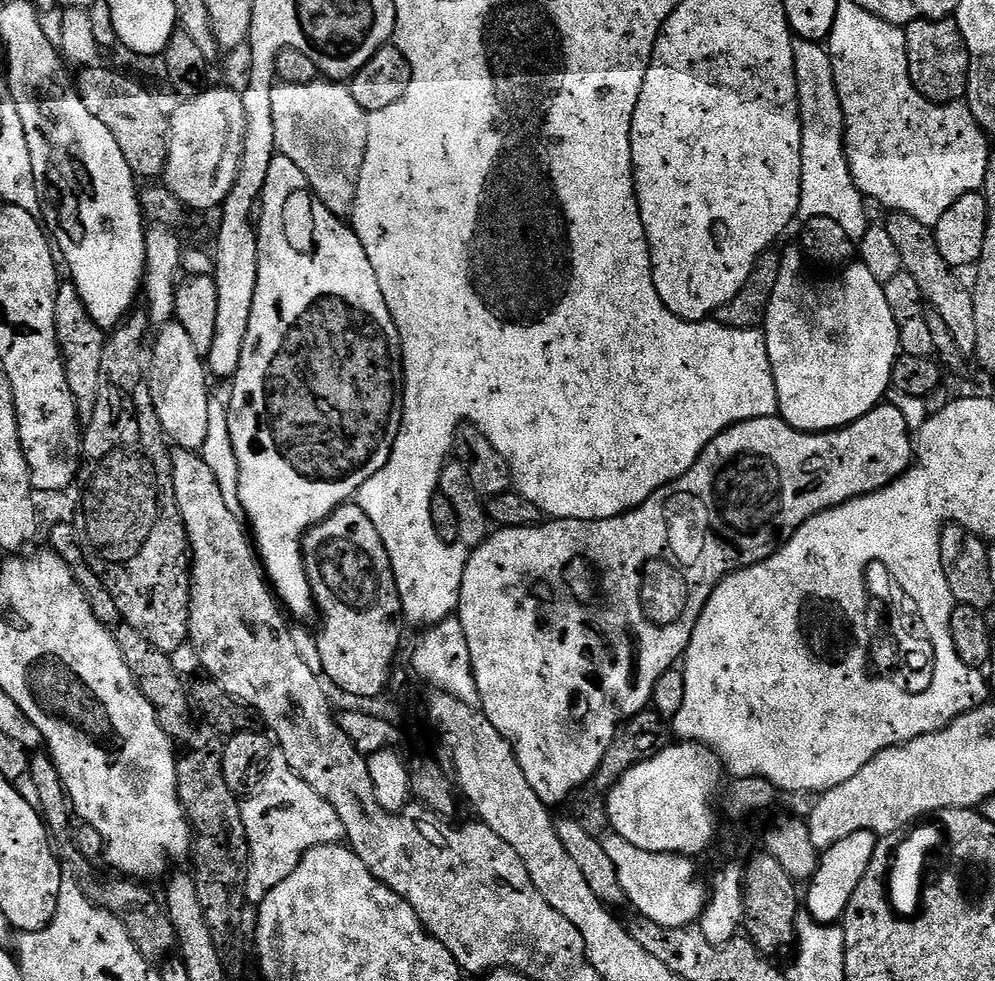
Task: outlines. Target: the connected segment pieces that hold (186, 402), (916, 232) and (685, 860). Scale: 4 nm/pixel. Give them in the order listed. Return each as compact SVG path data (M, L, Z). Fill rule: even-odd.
M173 322L155 333L150 369L154 410L158 410L158 422L162 422L165 437L175 447L200 452L206 442L210 405L208 380L210 373L205 357L194 347L184 327Z
M892 212L886 221L890 238L894 238L894 246L898 246L898 254L902 254L902 269L909 272L920 284L927 307L933 312L942 314L946 322L946 330L957 344L958 350L966 358L975 357L978 346L978 325L974 323L974 298L967 287L960 285L957 273L938 254L938 242L933 229L927 228L918 218L910 218L905 212Z
M615 834L603 837L602 843L610 862L614 862L614 870L618 870L618 882L624 891L624 899L637 908L639 915L645 920L654 922L659 928L687 928L699 921L700 915L710 900L710 892L700 881L696 873L697 861L691 856L681 856L678 852L647 852L630 842L626 838Z

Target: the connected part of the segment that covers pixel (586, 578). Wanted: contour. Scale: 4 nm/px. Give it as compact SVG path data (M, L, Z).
M888 403L877 404L853 424L847 424L845 428L834 428L831 432L800 432L797 428L791 428L779 415L744 420L718 434L718 438L714 438L710 446L702 450L702 454L696 459L694 466L686 470L686 474L682 474L665 488L659 488L657 492L650 494L650 498L646 498L646 502L623 512L621 516L601 520L552 518L529 528L500 528L493 531L479 546L471 549L466 570L462 574L458 619L462 622L462 630L466 630L466 646L470 646L474 682L480 695L479 707L484 716L494 722L494 730L498 730L498 734L502 734L502 738L510 742L522 766L522 772L526 774L526 782L530 782L534 794L538 794L544 804L555 806L564 799L567 801L575 797L595 777L602 757L606 750L610 750L610 742L614 742L621 727L651 705L654 682L658 682L658 678L662 678L666 670L681 663L682 654L690 646L694 626L698 626L698 618L710 594L721 580L732 572L770 558L810 518L834 506L842 506L859 496L882 490L908 471L914 459L914 440L910 432L908 436L908 420L904 417L903 410Z

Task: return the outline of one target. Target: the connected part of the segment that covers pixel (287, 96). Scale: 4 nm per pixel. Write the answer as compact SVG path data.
M317 82L306 86L290 86L277 83L270 94L270 136L281 156L290 158L302 174L306 174L306 182L310 182L313 192L330 210L330 214L344 218L354 206L354 198L358 194L358 178L362 174L362 162L366 158L366 138L368 137L368 113L354 102L351 87L344 82Z

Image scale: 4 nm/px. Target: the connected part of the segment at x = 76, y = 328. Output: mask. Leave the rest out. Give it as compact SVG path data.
M71 282L61 283L58 290L54 306L54 322L56 337L60 343L60 355L64 358L66 378L70 382L72 397L76 400L76 415L80 417L81 425L87 426L94 418L94 410L100 397L100 375L106 332L96 324L76 285Z

